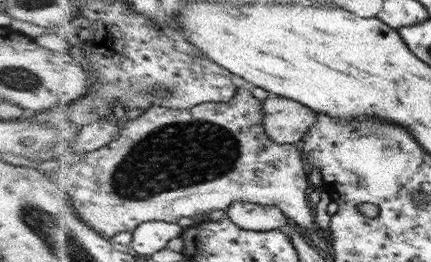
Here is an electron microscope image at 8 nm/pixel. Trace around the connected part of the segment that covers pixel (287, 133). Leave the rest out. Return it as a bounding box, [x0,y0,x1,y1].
[264,94,316,144]

